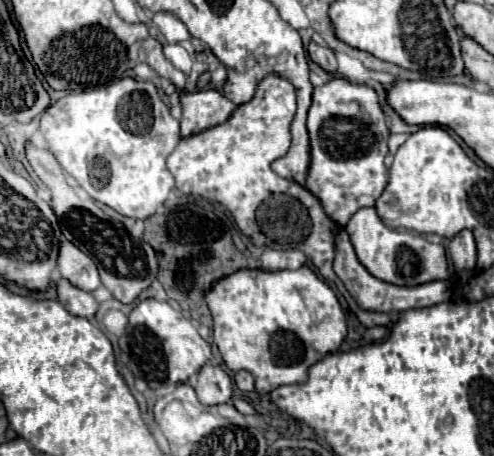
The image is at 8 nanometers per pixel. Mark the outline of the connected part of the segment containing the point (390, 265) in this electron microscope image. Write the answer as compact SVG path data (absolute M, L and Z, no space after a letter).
M361 208L345 226L359 262L379 280L397 286L419 286L431 280L449 280L447 256L441 244L431 244L423 236L413 236L405 230L387 228L373 208Z

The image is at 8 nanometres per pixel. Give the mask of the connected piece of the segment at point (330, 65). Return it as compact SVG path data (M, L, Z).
M309 42L309 56L313 62L317 62L323 70L327 72L337 72L337 60L335 60L335 54L331 48L327 46L319 46L315 42Z

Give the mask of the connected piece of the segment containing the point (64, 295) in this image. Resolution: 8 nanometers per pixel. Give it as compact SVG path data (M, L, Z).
M65 278L57 280L57 298L65 306L65 310L73 316L93 318L95 312L97 312L97 300L93 298L93 294L73 286Z

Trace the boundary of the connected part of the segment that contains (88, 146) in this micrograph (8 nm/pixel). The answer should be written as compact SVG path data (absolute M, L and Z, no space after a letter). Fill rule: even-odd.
M121 78L115 84L67 94L53 102L41 116L41 132L47 138L49 150L97 202L111 206L123 216L141 218L155 214L155 210L167 200L175 188L175 178L167 168L167 156L179 144L179 120L175 120L169 108L163 104L157 88L151 82L139 82L135 78Z

